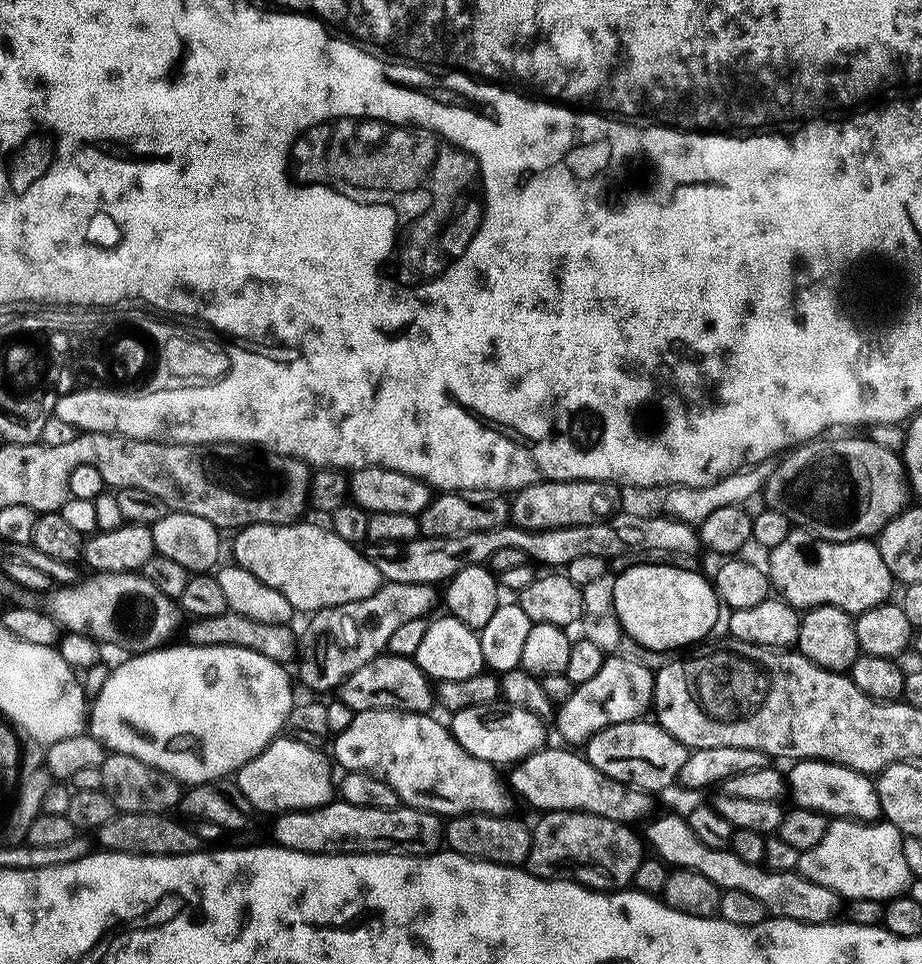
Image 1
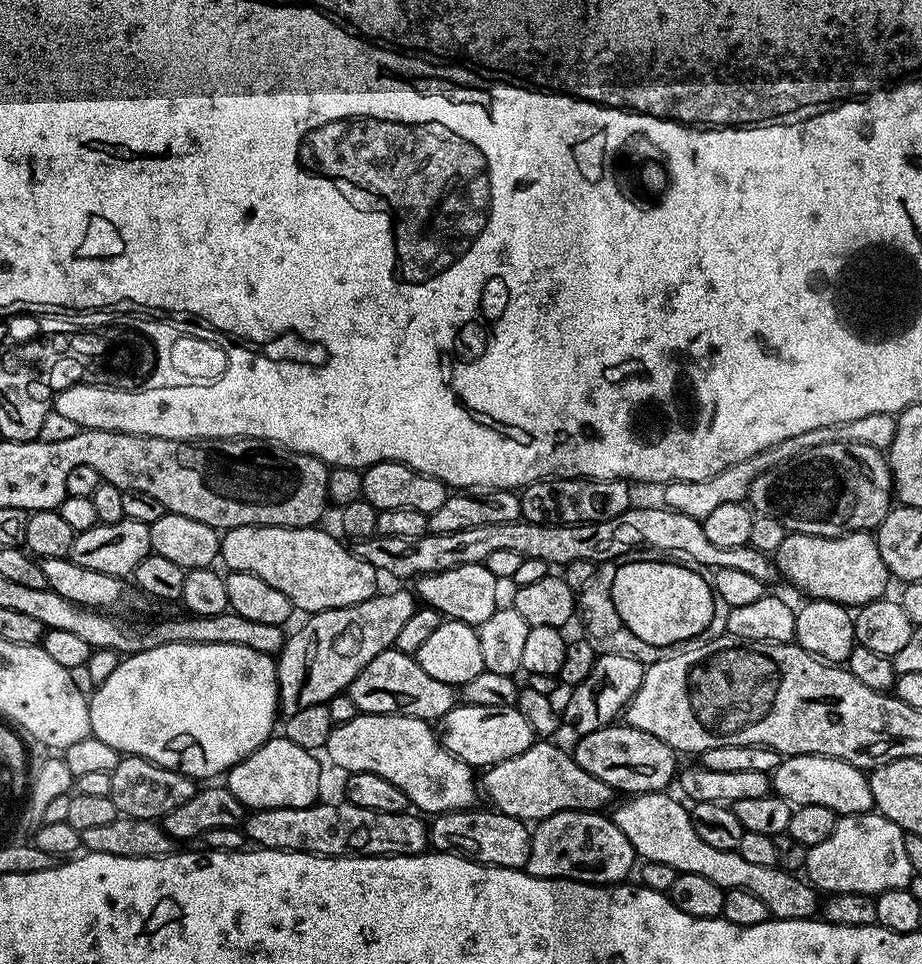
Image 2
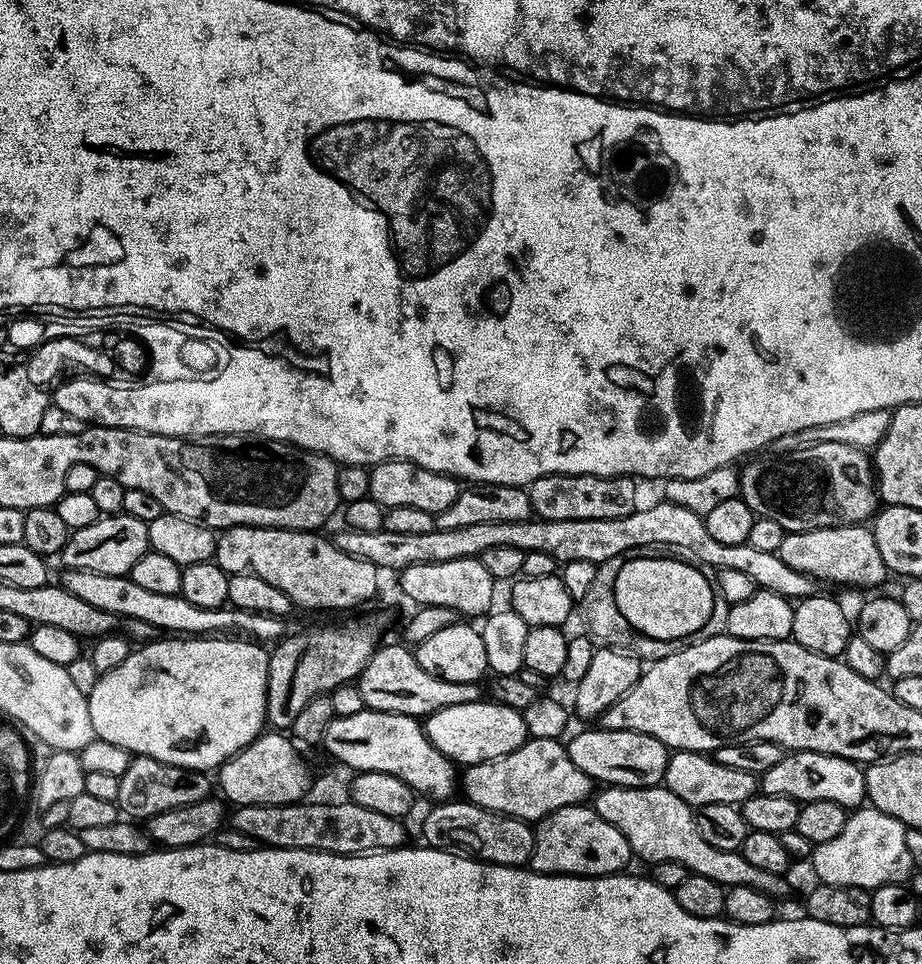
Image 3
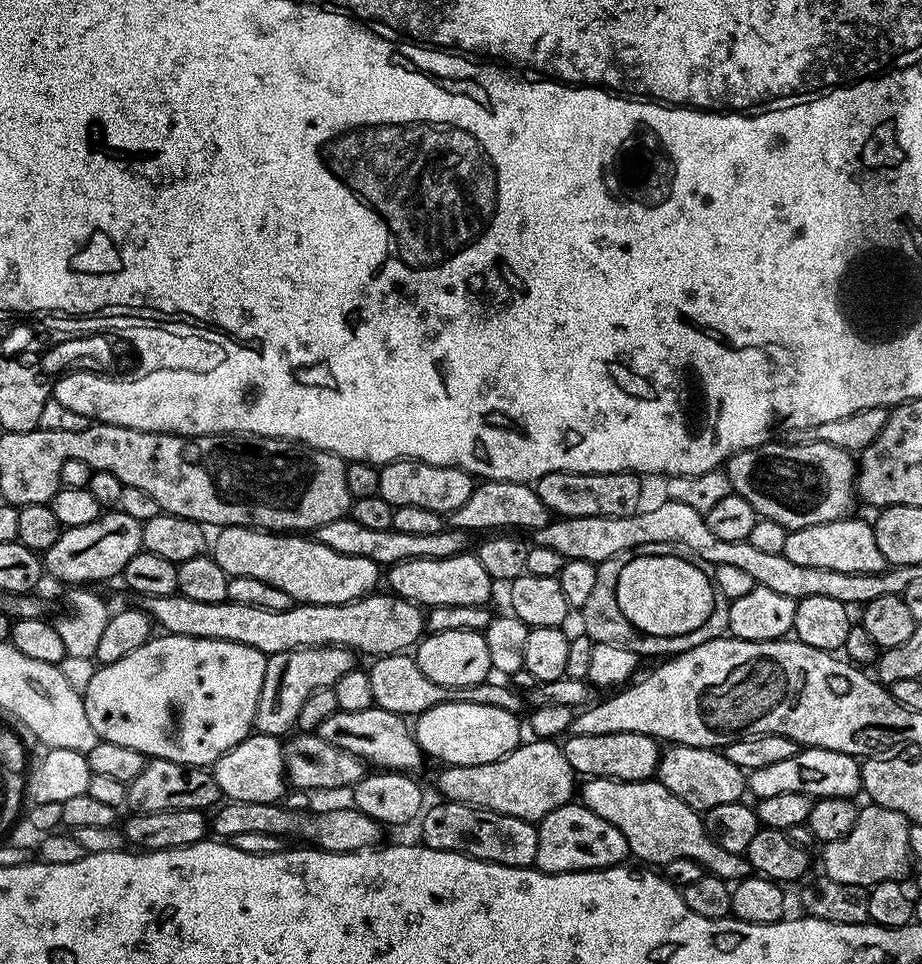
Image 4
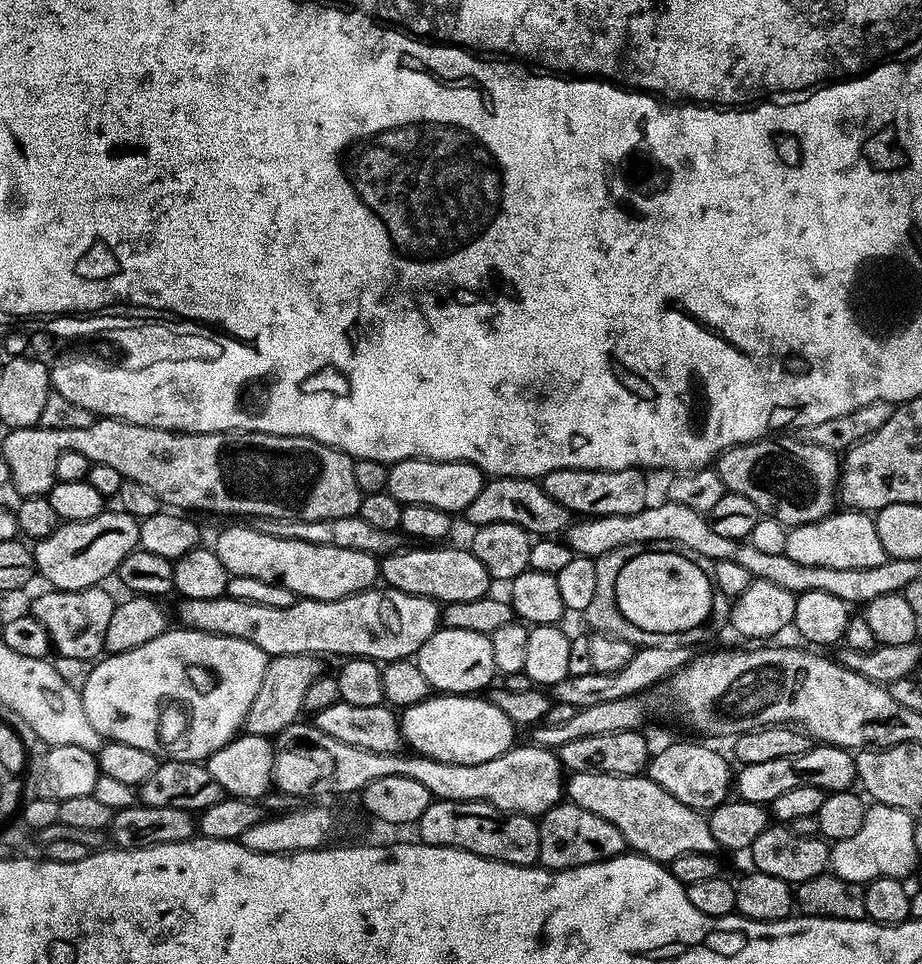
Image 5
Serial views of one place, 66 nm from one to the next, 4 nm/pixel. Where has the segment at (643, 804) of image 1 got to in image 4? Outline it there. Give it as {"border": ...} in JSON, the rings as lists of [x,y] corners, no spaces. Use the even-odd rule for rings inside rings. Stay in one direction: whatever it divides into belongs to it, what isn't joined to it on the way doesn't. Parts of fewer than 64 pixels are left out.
{"border":[[[532,738],[521,743],[510,754],[482,766],[441,767],[436,784],[445,801],[454,804],[476,804],[498,814],[539,822],[550,810],[558,810],[573,799],[578,788],[578,776],[566,762],[563,747],[556,740]]]}

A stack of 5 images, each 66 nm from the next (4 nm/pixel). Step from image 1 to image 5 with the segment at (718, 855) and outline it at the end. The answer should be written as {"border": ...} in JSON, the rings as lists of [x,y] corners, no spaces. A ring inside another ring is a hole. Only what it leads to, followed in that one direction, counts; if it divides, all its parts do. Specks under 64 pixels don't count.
{"border":[[[574,772],[567,777],[566,796],[571,803],[582,806],[582,810],[590,810],[590,814],[598,814],[598,818],[606,818],[606,822],[618,826],[625,845],[639,855],[649,856],[651,860],[670,862],[682,854],[713,854],[717,851],[714,834],[710,834],[707,815],[703,812],[694,811],[690,806],[682,806],[682,802],[678,802],[671,794],[666,794],[666,790],[662,790],[662,786],[658,786],[658,782],[654,782],[647,774],[638,776],[615,776],[614,774],[602,774],[601,772]]]}

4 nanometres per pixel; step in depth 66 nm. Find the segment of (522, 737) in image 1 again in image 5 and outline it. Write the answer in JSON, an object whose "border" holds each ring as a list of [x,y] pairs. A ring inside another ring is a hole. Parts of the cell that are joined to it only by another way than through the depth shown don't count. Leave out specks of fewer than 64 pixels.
{"border":[[[432,694],[427,700],[412,704],[399,713],[398,732],[403,743],[405,740],[412,747],[409,749],[417,756],[451,764],[477,764],[490,762],[490,758],[498,758],[498,754],[513,747],[515,740],[512,739],[518,728],[510,722],[510,718],[506,718],[506,714],[502,714],[502,710],[498,710],[498,706],[492,704],[491,699],[481,698],[476,694]]]}

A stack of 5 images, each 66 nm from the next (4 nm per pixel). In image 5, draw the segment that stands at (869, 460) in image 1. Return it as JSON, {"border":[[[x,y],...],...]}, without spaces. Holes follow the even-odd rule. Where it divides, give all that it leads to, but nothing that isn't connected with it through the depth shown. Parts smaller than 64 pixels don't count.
{"border":[[[799,438],[772,439],[734,444],[716,457],[714,467],[725,489],[750,498],[761,517],[769,516],[785,526],[809,524],[831,516],[838,504],[841,461],[837,453],[810,446]]]}

